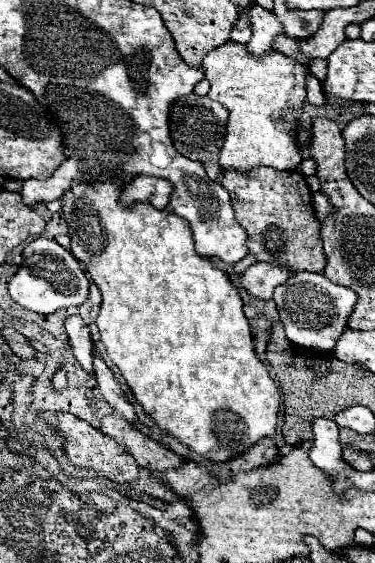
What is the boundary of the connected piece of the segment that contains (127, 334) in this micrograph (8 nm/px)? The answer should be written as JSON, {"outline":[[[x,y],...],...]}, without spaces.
{"outline":[[[110,179],[98,185],[74,185],[74,189],[62,197],[62,215],[72,239],[70,251],[84,263],[88,277],[102,293],[102,305],[96,319],[100,339],[110,361],[120,369],[134,399],[154,425],[196,451],[200,457],[212,463],[228,463],[258,441],[276,437],[280,411],[278,387],[254,351],[238,289],[224,271],[214,269],[208,259],[196,255],[186,221],[180,221],[180,217],[174,217],[168,211],[158,211],[148,203],[136,203],[132,209],[122,209],[118,205],[120,191],[120,185]]]}

